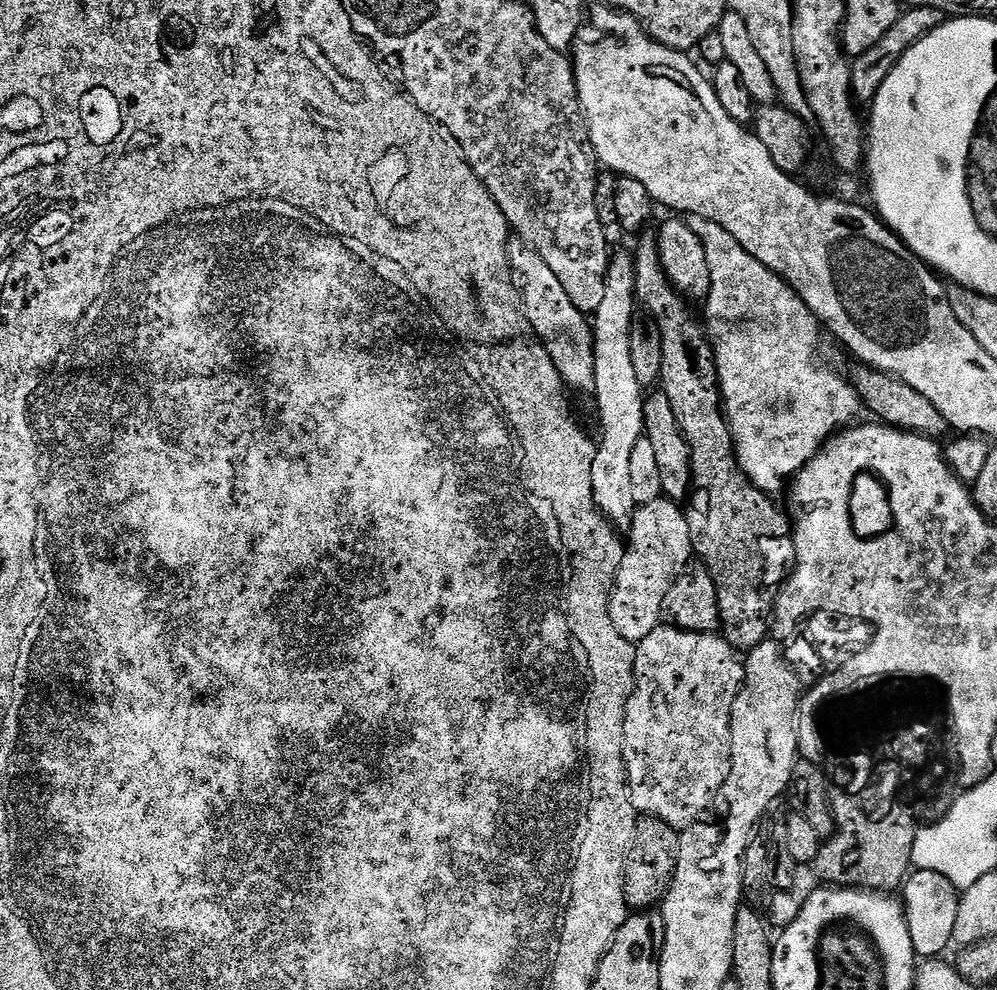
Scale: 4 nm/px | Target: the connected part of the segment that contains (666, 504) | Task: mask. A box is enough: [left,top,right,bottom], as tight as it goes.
[608,498,693,642]

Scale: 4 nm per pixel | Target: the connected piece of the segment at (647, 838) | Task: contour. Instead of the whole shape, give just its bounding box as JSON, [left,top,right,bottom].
[624,816,680,910]

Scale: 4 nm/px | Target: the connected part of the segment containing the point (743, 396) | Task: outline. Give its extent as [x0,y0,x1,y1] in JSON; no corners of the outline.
[687,216,865,494]

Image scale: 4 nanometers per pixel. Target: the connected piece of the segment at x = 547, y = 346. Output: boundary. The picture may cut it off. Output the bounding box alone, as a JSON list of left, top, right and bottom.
[508,239,596,393]

